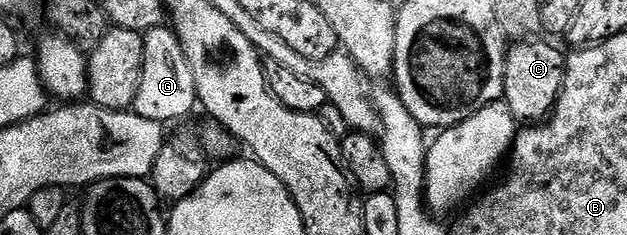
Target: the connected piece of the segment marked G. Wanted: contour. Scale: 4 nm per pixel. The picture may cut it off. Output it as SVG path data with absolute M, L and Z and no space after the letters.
M157 27L143 34L144 66L140 72L140 86L136 92L134 111L142 119L154 119L161 123L176 121L184 117L193 108L197 108L194 71L182 51L182 43L168 27Z

